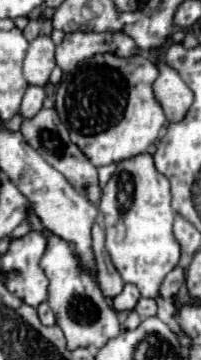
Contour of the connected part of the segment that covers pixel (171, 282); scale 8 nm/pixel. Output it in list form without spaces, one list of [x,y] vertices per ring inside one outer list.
[[[177,265],[171,273],[167,273],[167,277],[165,277],[159,293],[161,293],[165,299],[171,299],[173,295],[177,295],[177,291],[181,289],[183,283],[185,283],[185,271],[183,271],[183,267]]]

